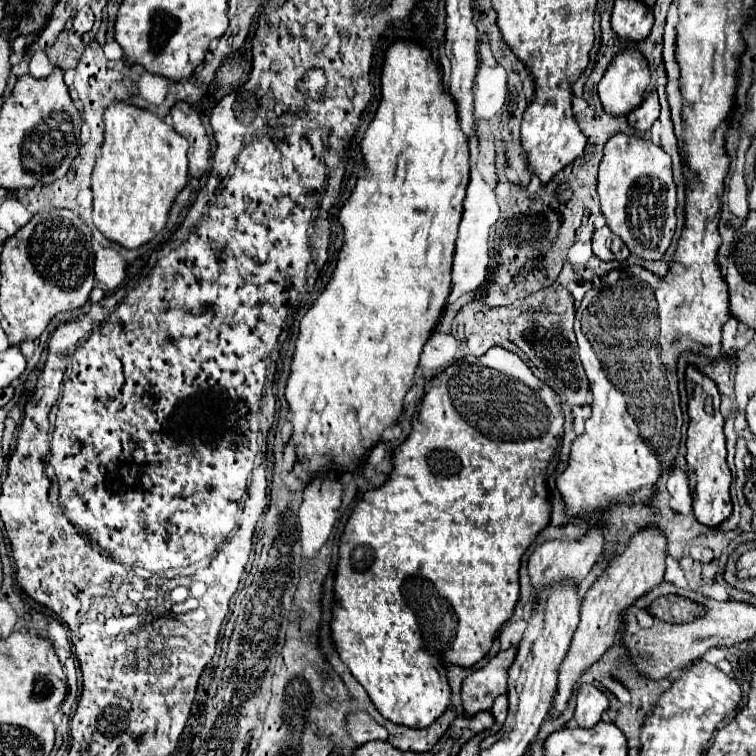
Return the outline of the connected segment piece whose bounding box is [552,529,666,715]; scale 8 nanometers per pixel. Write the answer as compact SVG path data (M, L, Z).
M644 529L644 531L636 533L634 539L630 541L630 545L624 549L624 553L620 553L604 569L604 573L596 579L596 583L584 595L582 607L580 607L580 625L574 631L570 651L566 655L564 663L560 665L558 693L554 699L552 715L558 715L560 711L566 709L566 703L572 695L572 689L574 689L574 683L578 681L578 677L586 671L586 667L596 663L604 655L604 651L614 643L616 635L624 627L624 611L628 607L632 607L640 597L648 595L654 587L658 587L662 583L664 559L666 559L664 547L666 547L666 537L662 533L658 533L656 529Z

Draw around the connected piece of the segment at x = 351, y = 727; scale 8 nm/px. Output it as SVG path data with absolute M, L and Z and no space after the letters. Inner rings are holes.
M354 713L348 717L348 731L354 737L356 743L364 745L368 741L388 741L388 731L378 725L370 715L366 713Z

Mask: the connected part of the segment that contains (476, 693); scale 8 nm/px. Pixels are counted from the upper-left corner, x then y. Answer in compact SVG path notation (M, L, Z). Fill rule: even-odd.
M516 649L498 653L482 669L468 675L462 683L462 705L468 715L492 709L492 703L498 695L506 693L508 687L508 667L516 657Z

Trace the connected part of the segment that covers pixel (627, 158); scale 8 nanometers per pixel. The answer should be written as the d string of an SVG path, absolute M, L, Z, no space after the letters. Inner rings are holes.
M614 135L604 147L596 191L606 223L616 235L608 227L594 231L594 255L602 261L618 263L624 263L630 253L646 261L662 259L676 231L676 183L672 177L670 155L646 137Z

